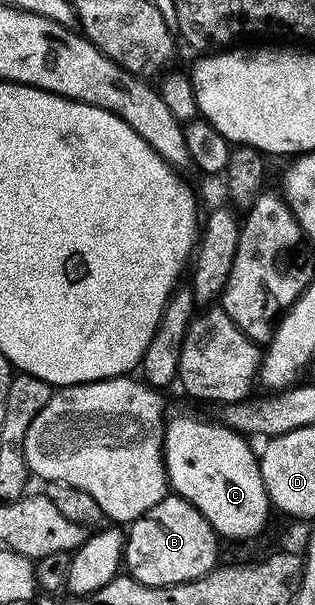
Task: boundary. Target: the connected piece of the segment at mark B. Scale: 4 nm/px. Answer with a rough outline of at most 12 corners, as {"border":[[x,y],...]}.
{"border":[[169,492],[128,523],[123,566],[144,586],[218,565],[207,516]]}

